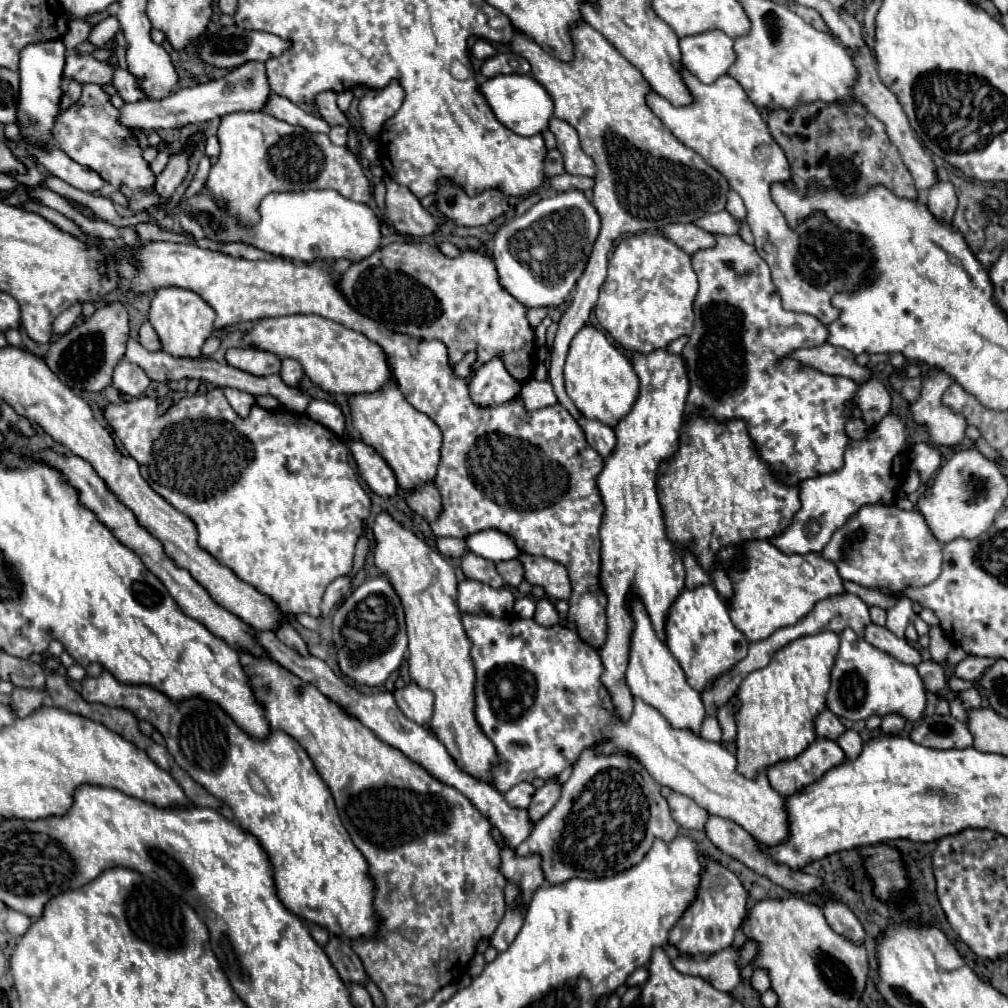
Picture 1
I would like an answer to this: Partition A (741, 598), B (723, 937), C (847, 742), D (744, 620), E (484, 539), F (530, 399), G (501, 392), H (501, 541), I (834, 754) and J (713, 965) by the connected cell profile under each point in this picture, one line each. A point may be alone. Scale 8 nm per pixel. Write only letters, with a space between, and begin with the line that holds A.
A D
B
C
E H
F
G
I
J

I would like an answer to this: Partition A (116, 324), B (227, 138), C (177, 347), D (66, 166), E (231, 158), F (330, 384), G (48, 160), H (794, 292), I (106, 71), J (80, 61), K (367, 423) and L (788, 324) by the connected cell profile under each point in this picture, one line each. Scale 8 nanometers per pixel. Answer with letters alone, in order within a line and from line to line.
A
B E
C
D G
F
H
I J
K
L

